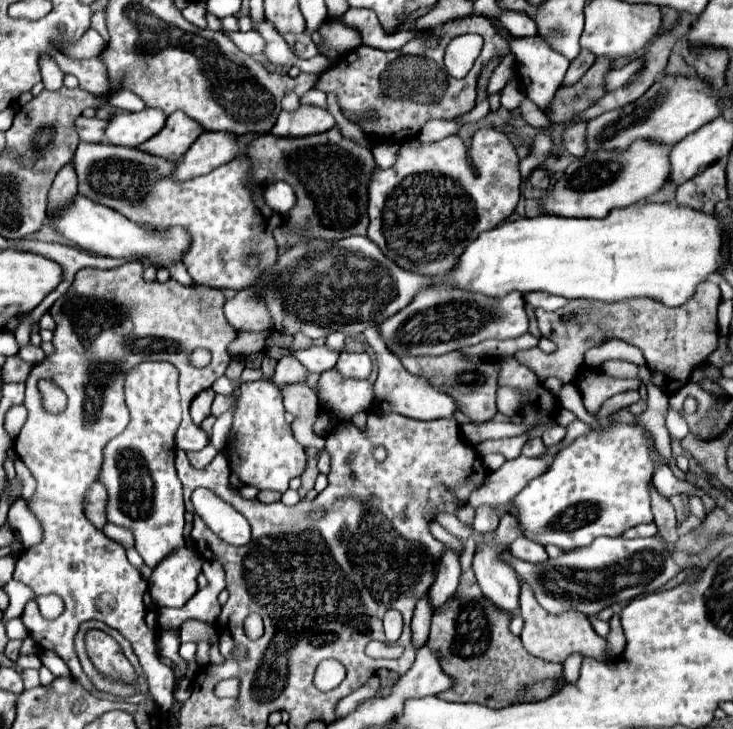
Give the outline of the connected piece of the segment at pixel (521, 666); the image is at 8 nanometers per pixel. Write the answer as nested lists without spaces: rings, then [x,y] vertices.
[[[472,570],[462,572],[454,596],[444,606],[434,610],[432,616],[428,644],[438,656],[442,670],[454,680],[454,688],[438,694],[438,698],[448,702],[476,702],[488,708],[504,708],[510,706],[520,692],[530,688],[530,684],[540,680],[556,680],[556,692],[566,686],[562,664],[538,660],[522,648],[520,638],[508,630],[512,618],[514,612],[500,610],[482,594]]]

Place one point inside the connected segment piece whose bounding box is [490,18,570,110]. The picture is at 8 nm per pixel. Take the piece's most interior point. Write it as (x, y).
(541, 70)

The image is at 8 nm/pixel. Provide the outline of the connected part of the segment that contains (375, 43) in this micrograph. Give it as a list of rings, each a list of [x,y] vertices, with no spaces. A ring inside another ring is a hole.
[[[348,8],[346,14],[342,14],[340,18],[332,18],[332,20],[342,22],[348,28],[358,30],[360,32],[360,44],[380,48],[380,50],[396,50],[420,34],[418,30],[386,34],[378,22],[378,16],[366,8]]]

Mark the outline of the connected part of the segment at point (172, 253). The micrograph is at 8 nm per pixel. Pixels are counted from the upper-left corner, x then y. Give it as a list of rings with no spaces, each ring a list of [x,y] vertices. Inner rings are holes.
[[[76,196],[74,202],[64,208],[58,210],[58,214],[54,214],[52,218],[54,228],[64,234],[74,246],[96,254],[96,256],[110,256],[110,258],[148,258],[148,264],[154,266],[156,270],[160,268],[170,268],[172,264],[182,262],[184,254],[190,248],[190,234],[186,228],[168,228],[168,230],[150,230],[144,228],[128,218],[124,218],[122,214],[114,212],[108,206],[102,204],[94,204],[92,200],[86,200],[84,196]]]

